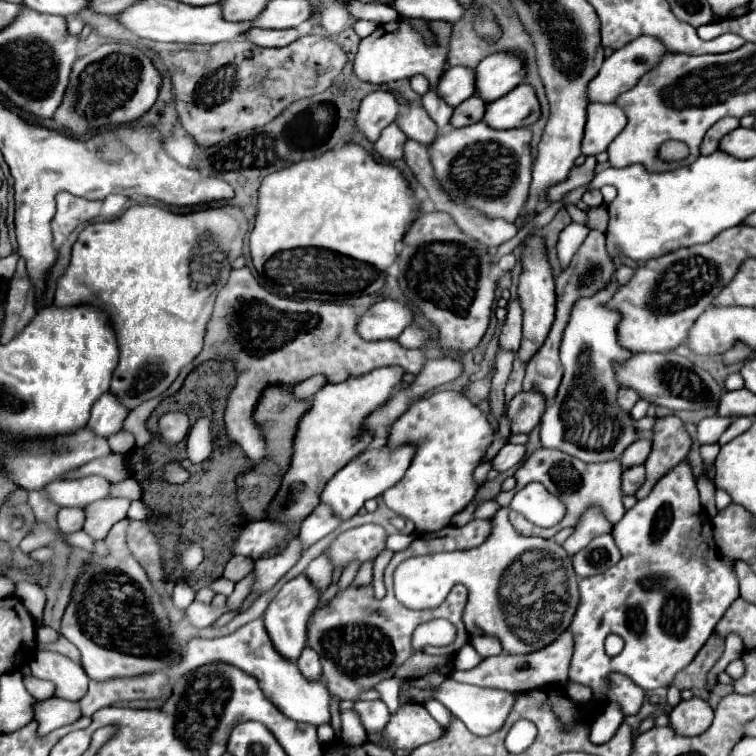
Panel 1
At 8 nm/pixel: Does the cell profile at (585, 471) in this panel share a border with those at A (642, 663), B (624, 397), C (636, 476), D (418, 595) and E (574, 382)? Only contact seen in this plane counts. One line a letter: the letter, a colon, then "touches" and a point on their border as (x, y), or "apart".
A: touches (620, 519)
B: apart
C: touches (620, 483)
D: touches (549, 493)
E: touches (579, 458)

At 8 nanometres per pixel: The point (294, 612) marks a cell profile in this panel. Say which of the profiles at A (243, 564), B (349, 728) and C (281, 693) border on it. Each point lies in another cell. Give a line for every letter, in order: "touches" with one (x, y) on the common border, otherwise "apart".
A: apart
B: apart
C: touches (272, 645)

